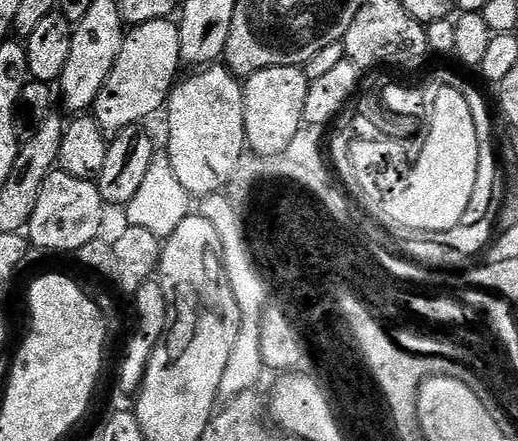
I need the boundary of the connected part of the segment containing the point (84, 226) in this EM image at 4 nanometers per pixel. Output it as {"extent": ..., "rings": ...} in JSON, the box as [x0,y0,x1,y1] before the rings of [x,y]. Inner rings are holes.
{"extent":[28,171,104,254],"rings":[[[61,171],[50,173],[48,179],[44,179],[44,187],[40,187],[36,211],[32,211],[28,226],[29,244],[46,253],[77,254],[84,243],[98,239],[103,232],[102,209],[104,210],[104,202],[93,180],[77,178]]]}

